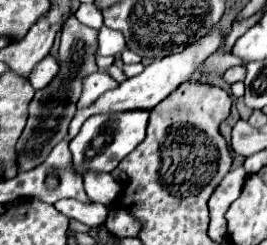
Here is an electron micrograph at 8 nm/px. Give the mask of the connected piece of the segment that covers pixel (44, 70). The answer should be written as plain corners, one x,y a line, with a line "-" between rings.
46,57
46,59
42,59
34,69
32,69
32,75
28,77
30,79
30,83
32,83
32,87
34,89
44,89
48,83
52,83
52,79
58,75
58,63
54,61
54,57

